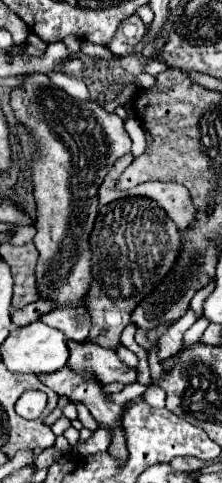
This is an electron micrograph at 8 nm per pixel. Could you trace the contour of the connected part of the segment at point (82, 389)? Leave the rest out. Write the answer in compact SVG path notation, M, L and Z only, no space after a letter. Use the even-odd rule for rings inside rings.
M64 367L64 369L56 371L56 373L50 373L50 375L40 375L40 381L42 381L42 383L48 383L48 387L54 389L58 395L68 395L68 399L70 399L72 403L82 401L82 403L88 407L88 411L92 413L92 417L98 421L98 425L110 429L112 441L110 441L110 445L108 445L108 451L112 451L112 455L116 455L116 459L120 459L120 463L124 463L124 459L128 459L128 449L124 447L122 407L116 405L116 403L112 403L112 401L108 401L106 393L102 391L102 385L100 385L98 381L94 381L94 379L88 377L88 375L74 373L74 371L70 371L68 367Z

